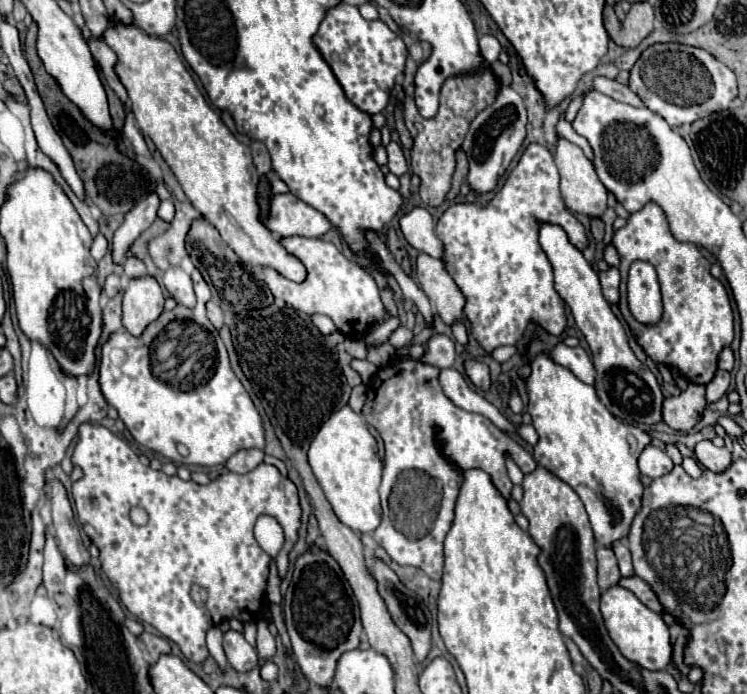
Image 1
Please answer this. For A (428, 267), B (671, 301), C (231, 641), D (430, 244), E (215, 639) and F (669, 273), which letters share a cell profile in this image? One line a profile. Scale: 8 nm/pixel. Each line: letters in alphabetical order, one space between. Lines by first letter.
A
B F
C
D
E

